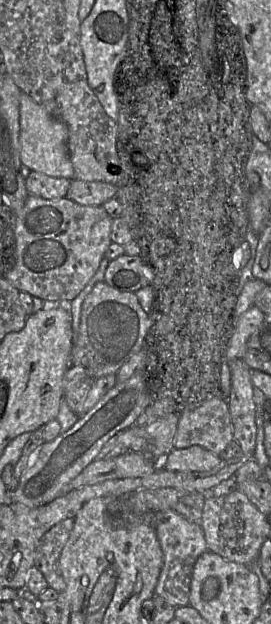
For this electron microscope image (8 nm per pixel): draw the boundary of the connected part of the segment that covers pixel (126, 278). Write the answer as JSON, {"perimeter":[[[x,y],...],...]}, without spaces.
{"perimeter":[[[123,254],[109,262],[104,281],[120,291],[136,292],[150,284],[150,270],[140,255]]]}

